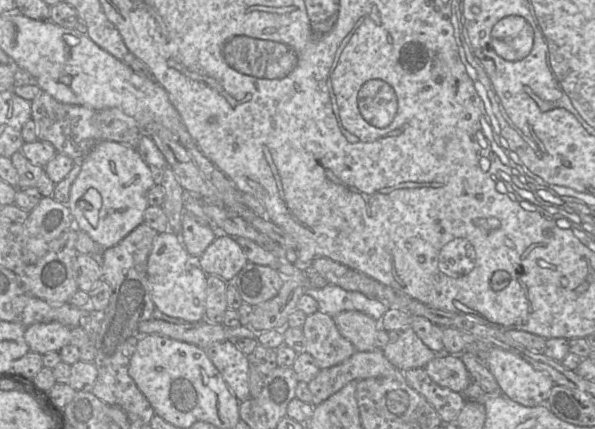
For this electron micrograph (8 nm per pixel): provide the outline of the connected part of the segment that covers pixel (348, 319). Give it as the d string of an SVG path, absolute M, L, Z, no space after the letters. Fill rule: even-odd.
M342 311L333 316L340 334L349 340L356 351L370 351L375 346L375 339L380 328L380 321L358 311Z

